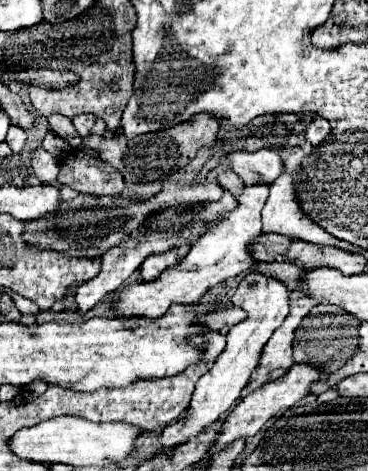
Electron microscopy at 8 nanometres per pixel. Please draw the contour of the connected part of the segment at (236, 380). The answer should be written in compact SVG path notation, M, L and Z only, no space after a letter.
M249 272L241 280L241 284L233 296L233 306L243 308L247 312L247 318L229 330L225 350L215 360L213 368L199 378L195 392L193 392L191 406L187 410L187 416L165 426L163 432L159 434L161 452L173 450L175 446L181 446L181 442L187 442L187 440L199 436L209 424L213 424L221 414L225 414L235 404L241 390L247 386L251 372L259 364L263 346L267 344L271 334L281 326L281 322L289 314L289 290L285 284L281 284L275 278L267 278L267 276Z

